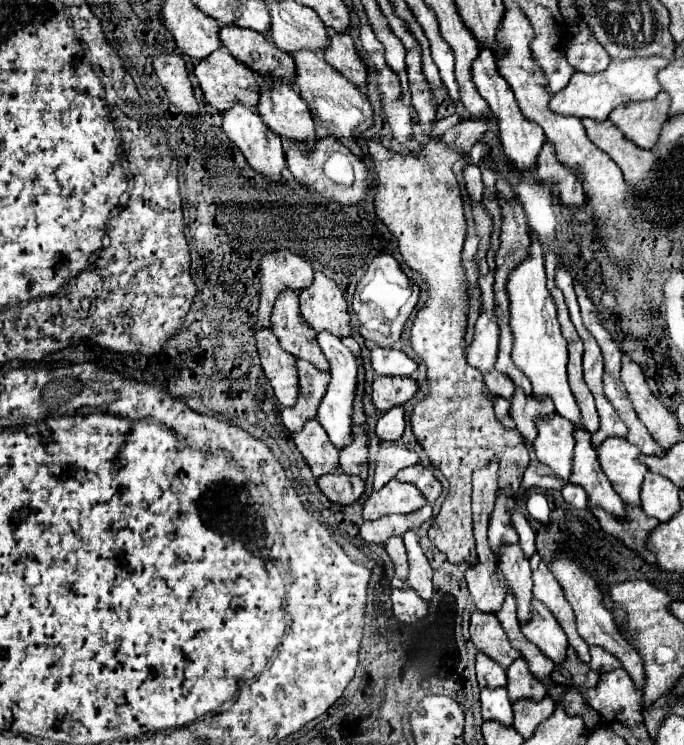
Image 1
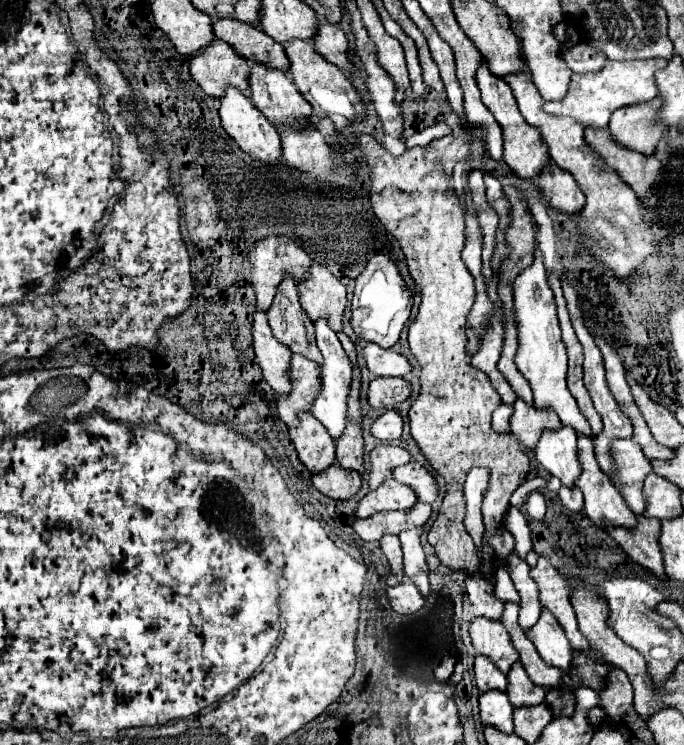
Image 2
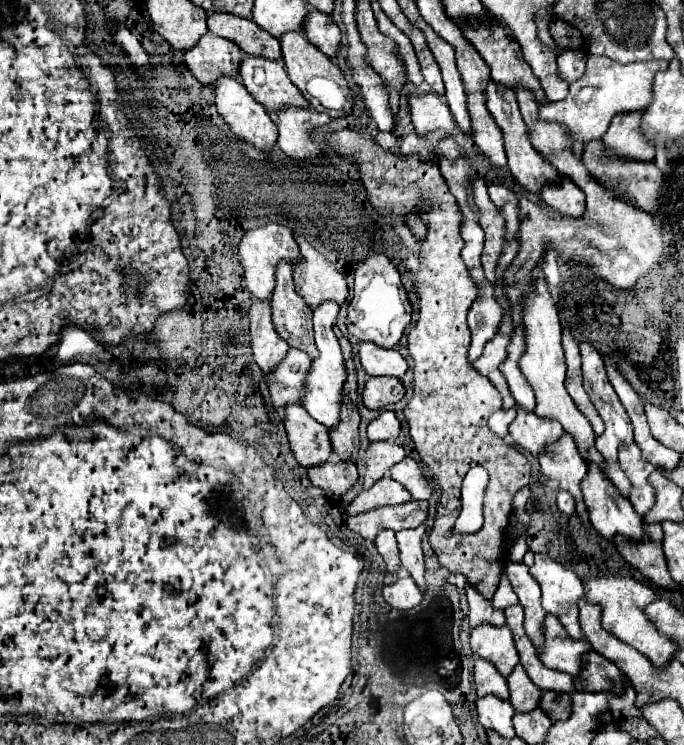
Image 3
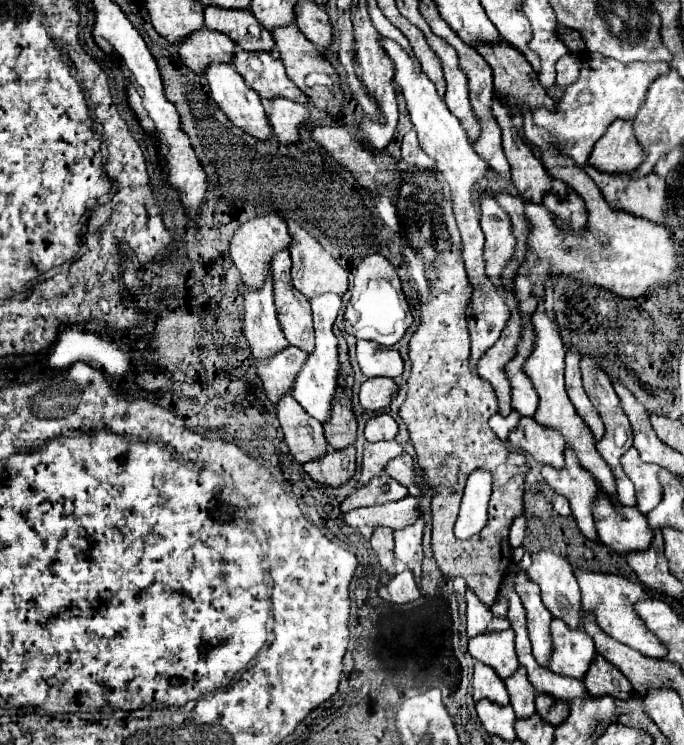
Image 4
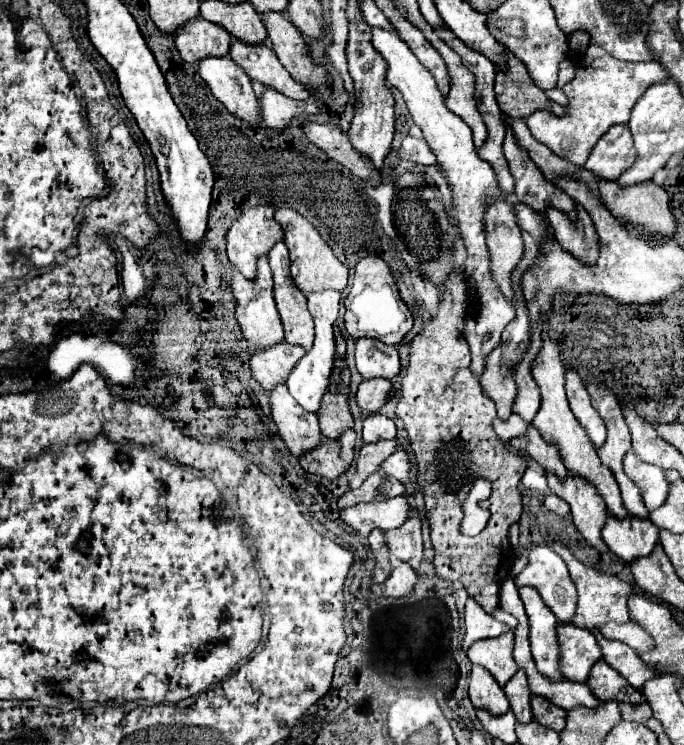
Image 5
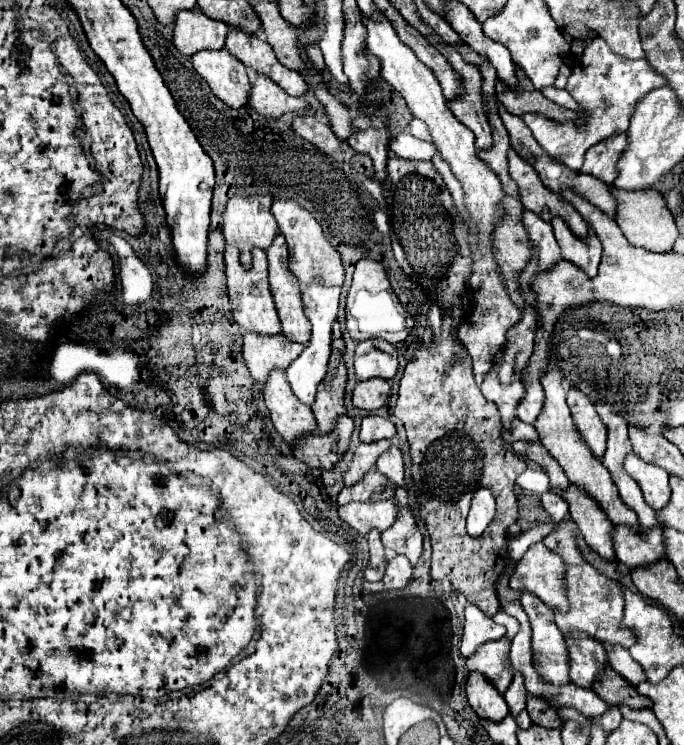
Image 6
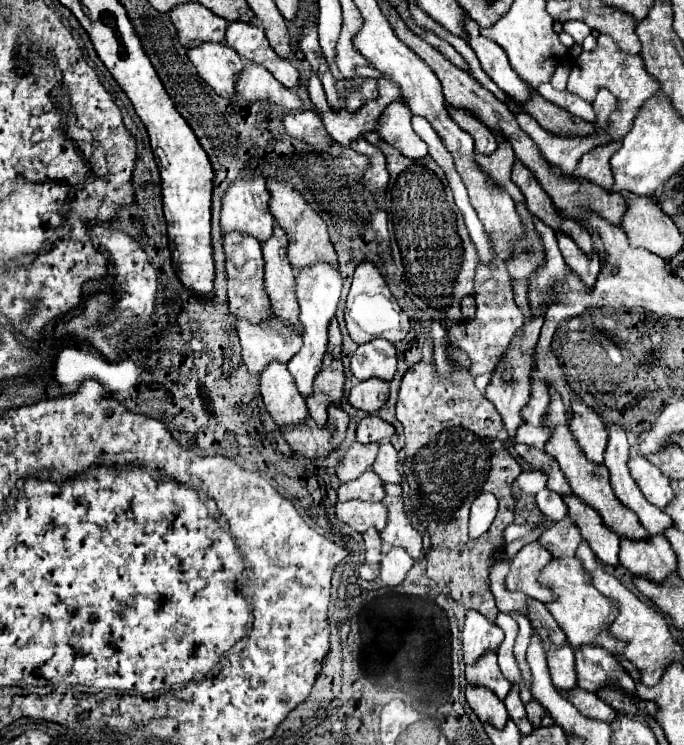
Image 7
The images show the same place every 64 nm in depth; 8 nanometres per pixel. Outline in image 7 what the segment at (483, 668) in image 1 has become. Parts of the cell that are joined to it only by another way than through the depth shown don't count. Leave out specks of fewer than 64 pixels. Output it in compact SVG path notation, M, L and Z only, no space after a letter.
M468 684L466 700L468 700L470 708L476 712L476 716L480 718L480 722L488 722L496 728L502 728L508 722L506 706L500 698L496 698L496 694L492 690L488 690L484 686Z

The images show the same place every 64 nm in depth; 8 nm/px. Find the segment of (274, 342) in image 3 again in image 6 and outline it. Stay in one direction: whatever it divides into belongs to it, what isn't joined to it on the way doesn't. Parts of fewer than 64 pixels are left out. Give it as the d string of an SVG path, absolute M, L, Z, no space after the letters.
M226 246L226 276L228 276L228 296L232 302L232 314L234 322L240 324L246 332L262 334L262 336L274 336L280 334L280 320L274 308L274 300L270 294L270 284L268 284L268 260L264 250L254 250L252 252L252 270L244 270L238 260L238 252L232 246Z

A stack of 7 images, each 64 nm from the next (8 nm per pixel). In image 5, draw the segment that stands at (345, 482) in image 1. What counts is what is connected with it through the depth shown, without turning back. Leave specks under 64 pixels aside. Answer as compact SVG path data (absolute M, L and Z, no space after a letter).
M346 430L340 440L324 440L320 448L314 448L310 454L304 454L300 458L300 464L306 472L318 474L328 480L336 480L340 474L344 474L354 460L354 430Z

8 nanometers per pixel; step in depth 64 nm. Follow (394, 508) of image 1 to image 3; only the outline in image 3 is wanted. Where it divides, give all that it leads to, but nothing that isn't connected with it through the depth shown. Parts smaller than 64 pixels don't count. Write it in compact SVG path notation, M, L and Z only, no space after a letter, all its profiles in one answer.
M384 476L370 490L364 490L362 494L358 494L358 498L346 508L346 514L356 516L356 514L368 512L372 508L398 506L398 504L404 504L404 502L410 502L410 500L412 500L412 496L402 484L398 484L390 476Z

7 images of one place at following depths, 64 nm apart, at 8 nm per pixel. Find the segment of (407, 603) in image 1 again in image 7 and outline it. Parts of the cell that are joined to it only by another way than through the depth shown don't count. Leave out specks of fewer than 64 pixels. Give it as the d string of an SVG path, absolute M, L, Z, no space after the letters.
M390 548L384 552L382 564L380 564L380 576L378 582L384 586L398 586L404 582L408 570L412 568L414 560L404 552L404 548Z

